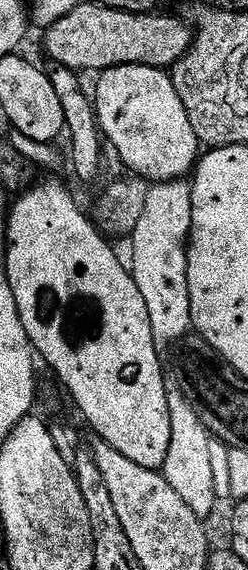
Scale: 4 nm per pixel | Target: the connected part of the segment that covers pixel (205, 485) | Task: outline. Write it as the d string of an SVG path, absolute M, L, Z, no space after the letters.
M169 389L167 407L171 411L171 447L167 449L163 470L165 478L167 483L171 483L171 488L183 498L183 503L187 503L187 507L191 507L191 511L195 511L197 517L206 519L211 515L211 509L217 500L210 460L210 444L214 438L199 419L199 415L195 415L195 407L187 403L180 389Z

